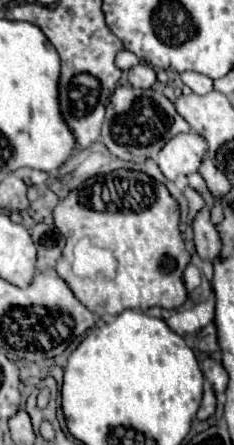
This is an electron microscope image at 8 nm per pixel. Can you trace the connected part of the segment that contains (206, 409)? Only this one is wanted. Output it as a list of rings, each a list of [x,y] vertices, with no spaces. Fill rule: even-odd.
[[[205,382],[205,394],[203,394],[203,402],[201,402],[201,408],[197,412],[197,420],[207,420],[215,414],[215,408],[217,408],[217,400],[215,400],[215,392],[211,388],[209,382]]]

